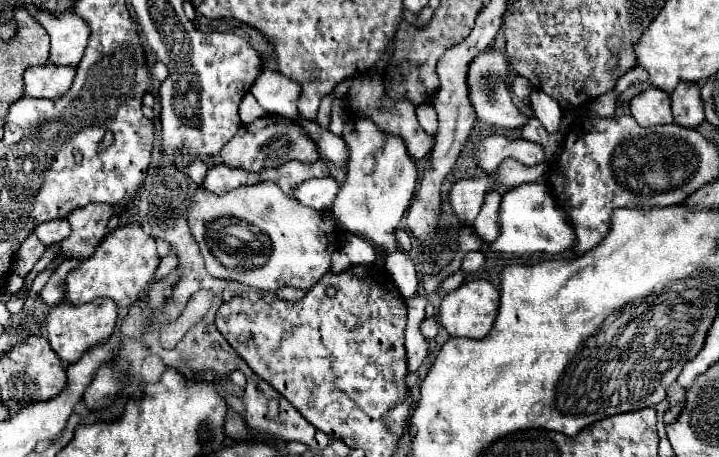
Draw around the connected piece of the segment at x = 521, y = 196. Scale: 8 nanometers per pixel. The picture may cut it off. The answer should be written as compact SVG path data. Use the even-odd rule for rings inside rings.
M524 184L504 194L500 204L500 236L490 244L492 252L542 252L564 254L576 246L576 234L566 218L566 212L550 198L544 184Z

